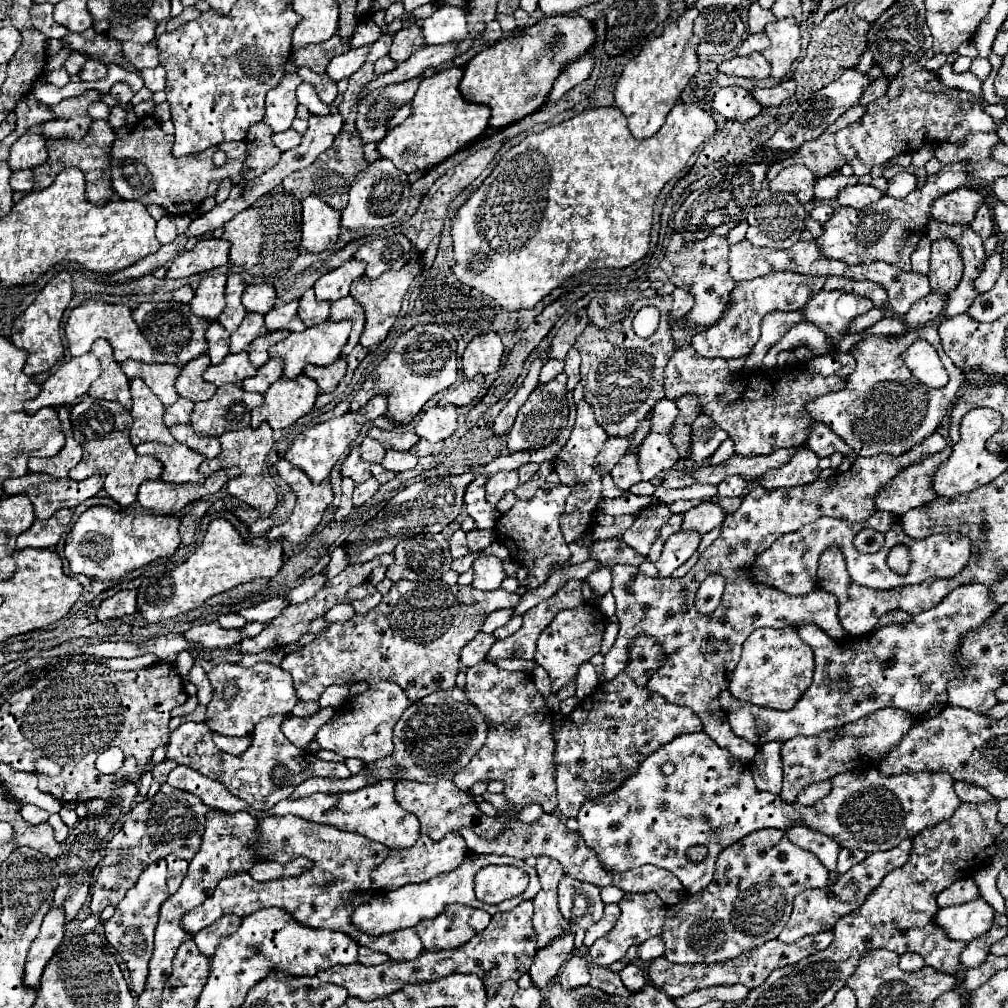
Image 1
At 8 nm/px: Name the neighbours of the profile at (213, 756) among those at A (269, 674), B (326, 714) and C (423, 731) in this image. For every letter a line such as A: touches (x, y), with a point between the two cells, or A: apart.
A: touches (264, 718)
B: touches (287, 738)
C: touches (299, 784)

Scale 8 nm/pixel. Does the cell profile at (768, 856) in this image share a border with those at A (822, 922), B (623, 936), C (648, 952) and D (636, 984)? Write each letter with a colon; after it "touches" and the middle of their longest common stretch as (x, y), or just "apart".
A: touches (798, 894)
B: touches (664, 920)
C: touches (663, 944)
D: apart

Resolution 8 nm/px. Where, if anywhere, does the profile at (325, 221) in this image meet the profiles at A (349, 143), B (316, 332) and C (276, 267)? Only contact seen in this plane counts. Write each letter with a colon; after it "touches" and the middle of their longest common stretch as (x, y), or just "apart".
A: touches (322, 200)
B: apart
C: touches (300, 233)

